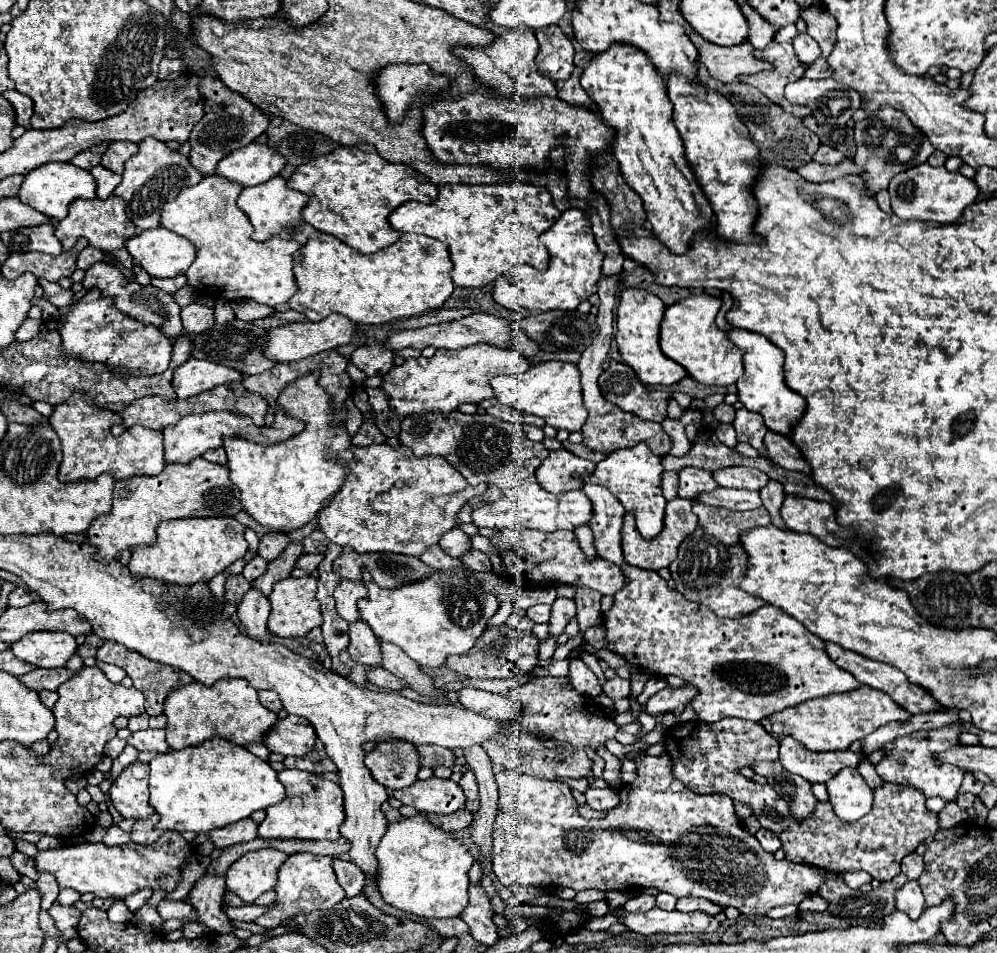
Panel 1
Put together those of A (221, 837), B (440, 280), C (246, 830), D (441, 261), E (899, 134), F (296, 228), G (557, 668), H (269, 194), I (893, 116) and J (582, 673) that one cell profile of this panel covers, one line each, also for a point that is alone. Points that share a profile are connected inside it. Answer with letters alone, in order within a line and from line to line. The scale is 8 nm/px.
A C
B D
E I
F H
G
J

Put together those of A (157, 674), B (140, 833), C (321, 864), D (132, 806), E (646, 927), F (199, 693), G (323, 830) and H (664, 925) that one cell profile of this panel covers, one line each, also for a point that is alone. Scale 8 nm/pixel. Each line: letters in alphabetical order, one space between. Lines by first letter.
A
B
C
D
E H
F
G

